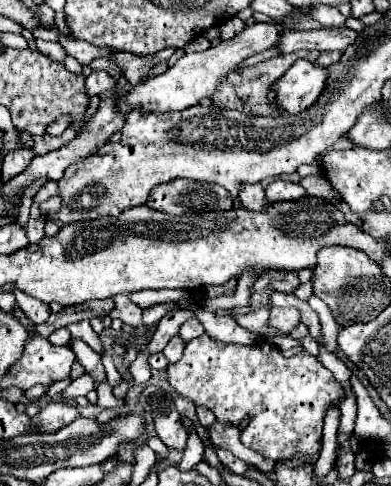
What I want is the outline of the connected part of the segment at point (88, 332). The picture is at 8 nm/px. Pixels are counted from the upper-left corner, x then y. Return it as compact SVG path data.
M82 320L69 324L68 330L71 333L72 338L82 338L94 352L102 354L104 346L102 346L102 342L100 342L100 336L92 329L89 320Z

